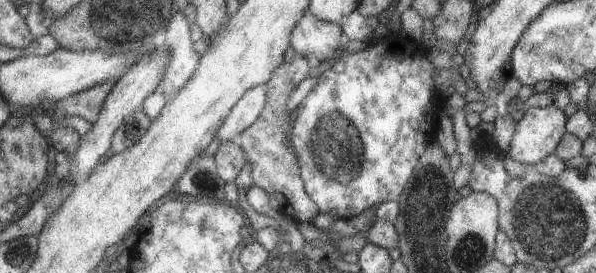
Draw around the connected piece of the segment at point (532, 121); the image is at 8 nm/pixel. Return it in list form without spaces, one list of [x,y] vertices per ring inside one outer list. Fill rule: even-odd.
[[[554,105],[524,111],[516,121],[508,157],[534,167],[538,161],[554,153],[560,139],[566,135],[566,121],[568,117],[564,111]]]

